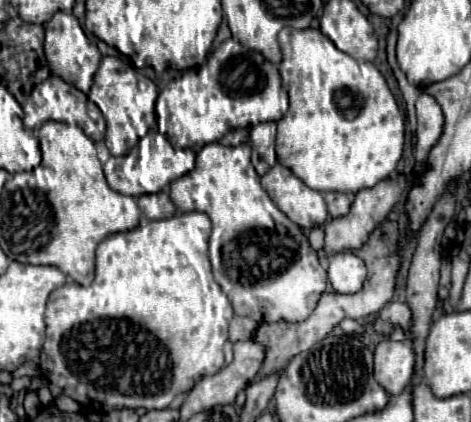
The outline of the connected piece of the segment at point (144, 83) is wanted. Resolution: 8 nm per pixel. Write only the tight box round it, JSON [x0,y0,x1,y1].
[88,57,156,155]

